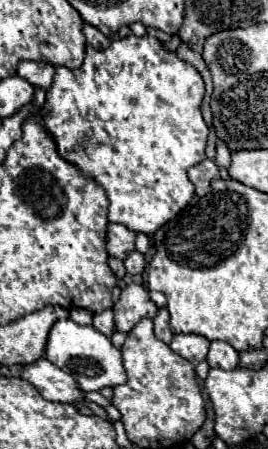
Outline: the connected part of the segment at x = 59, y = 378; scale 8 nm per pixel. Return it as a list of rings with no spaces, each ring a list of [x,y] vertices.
[[[39,358],[37,362],[27,364],[21,370],[21,378],[27,380],[45,400],[67,404],[83,400],[83,392],[77,388],[75,380],[51,364],[47,358]]]

